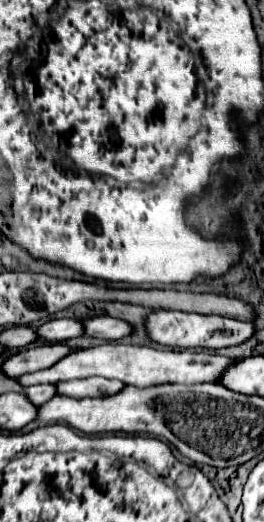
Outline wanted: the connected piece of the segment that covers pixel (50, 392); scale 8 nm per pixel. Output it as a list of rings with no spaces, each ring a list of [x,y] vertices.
[[[33,385],[33,387],[25,387],[25,393],[27,397],[37,403],[37,405],[43,405],[47,403],[51,397],[57,395],[57,387],[55,385]]]

